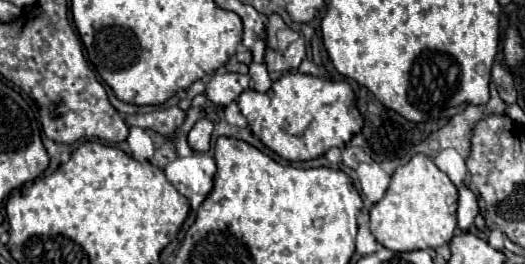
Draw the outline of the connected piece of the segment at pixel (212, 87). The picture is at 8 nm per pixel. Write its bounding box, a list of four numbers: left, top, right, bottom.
[205,71,249,107]

